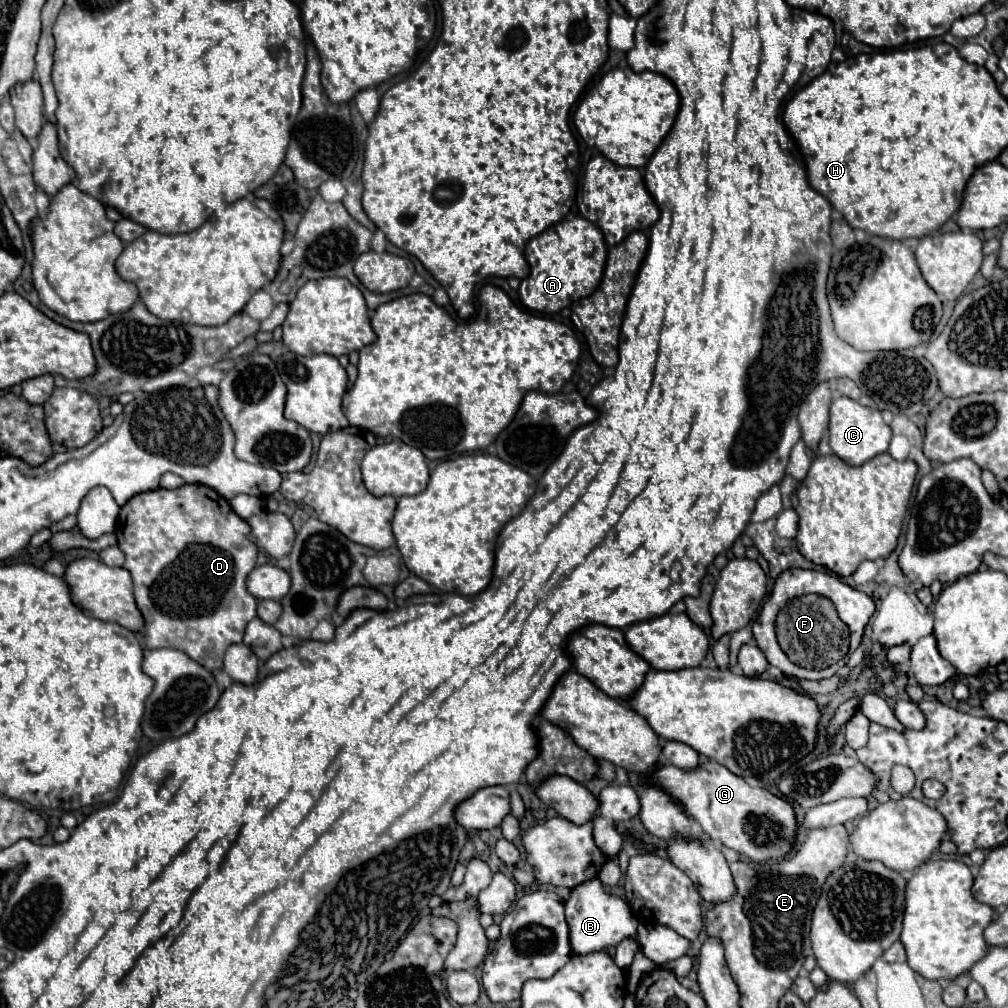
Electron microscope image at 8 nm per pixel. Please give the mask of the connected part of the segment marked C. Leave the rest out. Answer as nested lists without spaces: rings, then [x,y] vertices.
[[[842,396],[842,398],[836,398],[830,406],[828,436],[830,436],[830,448],[834,450],[836,456],[840,456],[844,462],[848,462],[852,466],[860,466],[860,464],[868,462],[870,458],[874,458],[876,454],[882,454],[888,450],[892,430],[882,420],[882,414],[878,410],[862,406],[856,400]]]

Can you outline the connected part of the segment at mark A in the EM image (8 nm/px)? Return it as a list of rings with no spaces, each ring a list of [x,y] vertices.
[[[586,218],[562,220],[550,226],[546,232],[538,234],[526,244],[524,254],[530,264],[530,276],[522,280],[518,290],[522,304],[534,312],[552,314],[580,298],[590,296],[602,280],[606,252],[608,248],[602,232],[598,232],[598,226],[590,224]]]

